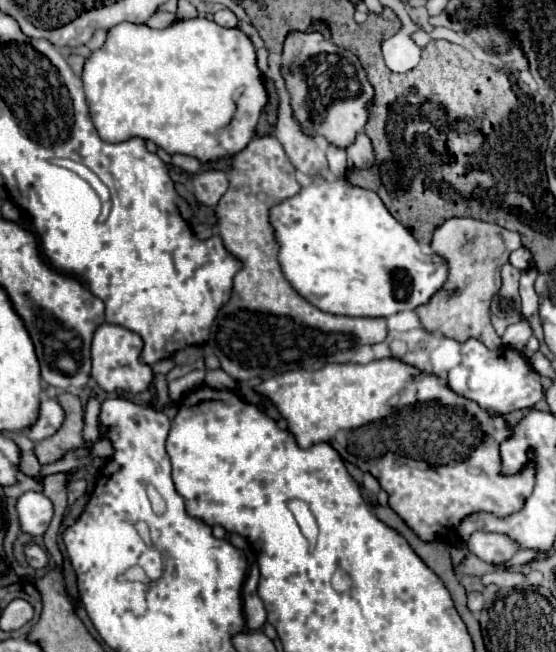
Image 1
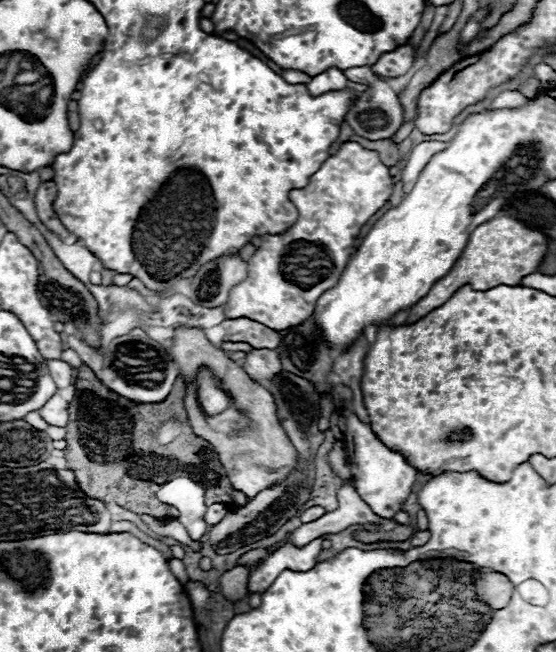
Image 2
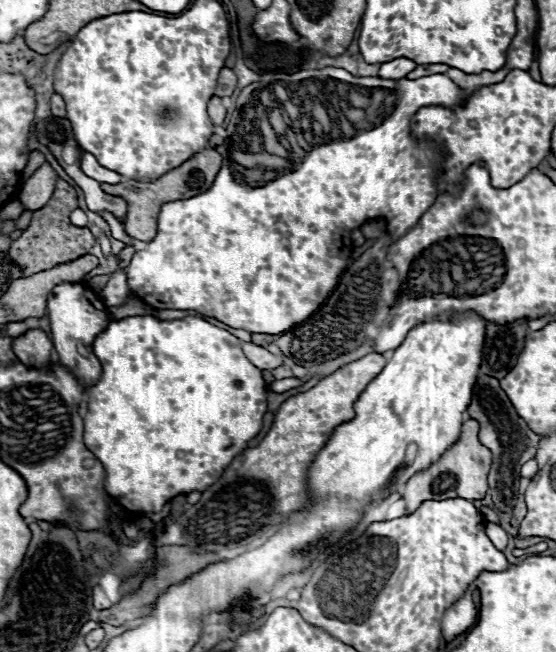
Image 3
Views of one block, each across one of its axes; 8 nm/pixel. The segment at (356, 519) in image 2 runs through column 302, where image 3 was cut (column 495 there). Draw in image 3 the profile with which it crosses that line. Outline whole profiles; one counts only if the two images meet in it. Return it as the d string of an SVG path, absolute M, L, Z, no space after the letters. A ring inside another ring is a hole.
M486 522L486 534L488 538L496 544L496 548L504 550L506 548L506 542L508 542L508 534L498 526L498 524L492 524L492 522Z

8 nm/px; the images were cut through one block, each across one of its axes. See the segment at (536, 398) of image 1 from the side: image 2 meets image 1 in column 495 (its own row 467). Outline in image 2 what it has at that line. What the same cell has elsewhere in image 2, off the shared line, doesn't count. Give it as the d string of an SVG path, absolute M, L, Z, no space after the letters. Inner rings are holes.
M356 414L348 416L344 432L344 446L348 450L348 462L352 470L352 486L360 494L360 498L382 518L394 518L396 512L402 510L402 504L412 494L416 482L416 470L404 460L402 454L386 448L378 436L372 432L368 424L362 424Z

